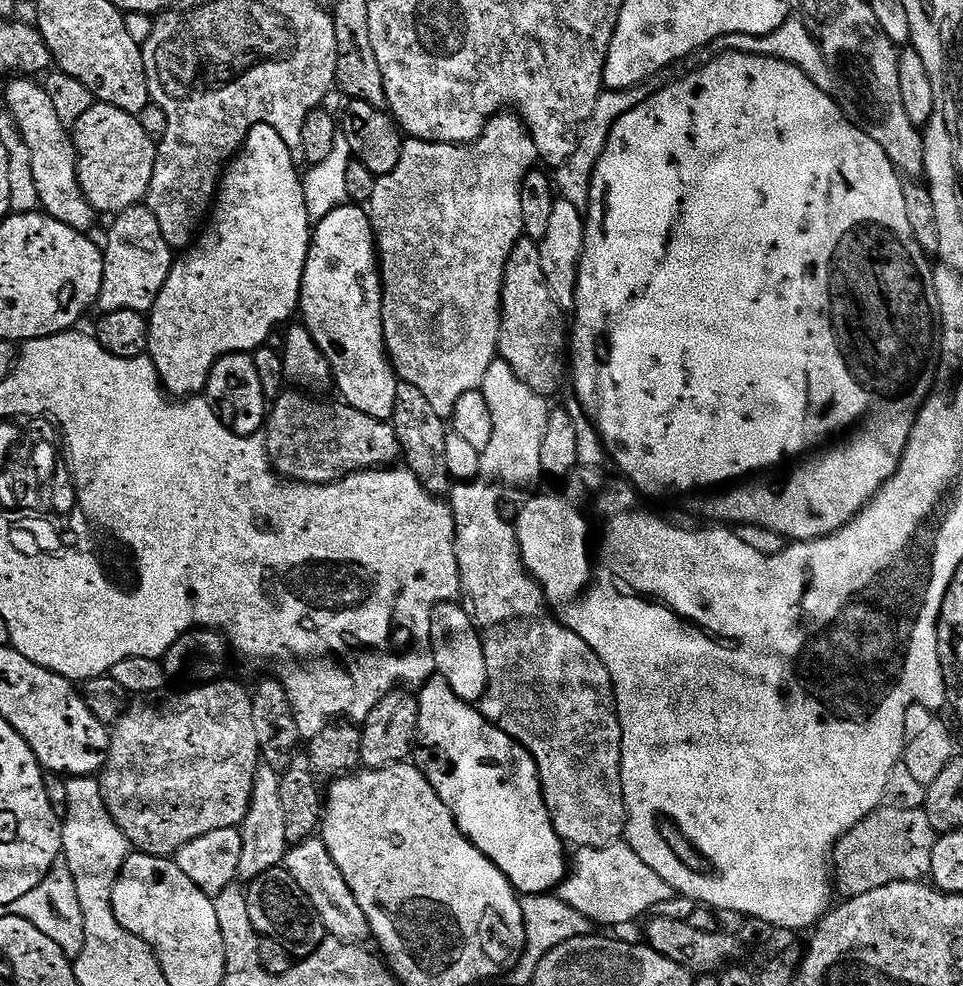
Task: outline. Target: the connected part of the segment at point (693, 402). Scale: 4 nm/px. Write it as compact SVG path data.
M730 52L730 53L722 53L722 54L721 54L721 56L718 56L718 57L716 57L716 58L714 58L714 60L713 60L713 61L712 61L712 62L710 62L710 63L709 63L709 64L708 64L708 65L704 65L704 66L702 66L702 68L701 68L701 69L698 69L698 71L696 71L696 72L689 72L689 73L687 73L687 75L686 75L686 76L684 76L684 77L682 77L682 78L680 78L680 79L677 79L677 80L676 80L676 82L675 82L675 84L674 84L674 90L676 90L676 96L672 96L672 92L671 92L671 91L673 91L673 89L672 89L672 88L671 88L671 87L668 87L668 86L667 86L667 87L664 87L664 88L663 88L663 89L661 89L661 91L660 91L660 92L658 92L658 93L656 93L656 94L654 94L654 96L653 96L653 97L652 97L652 98L650 98L650 99L649 99L649 100L648 100L648 101L646 101L646 102L644 102L644 103L643 103L643 104L641 104L641 106L640 106L640 108L636 108L636 109L634 109L634 110L630 110L630 112L629 112L629 113L627 113L627 114L625 114L625 115L624 115L624 116L621 116L621 117L620 117L620 118L618 118L618 120L617 120L617 122L616 122L616 125L614 125L614 126L613 126L613 128L612 128L612 132L611 132L611 134L609 134L609 140L608 140L608 144L607 144L607 146L606 146L606 147L605 147L605 152L604 152L604 153L603 153L603 154L602 154L602 156L601 156L601 160L600 160L600 161L598 161L598 163L597 163L597 166L596 166L596 172L595 172L595 173L594 173L594 174L593 174L593 176L592 176L592 189L591 189L591 190L590 190L590 192L589 192L589 202L588 202L588 206L587 206L587 209L586 209L586 219L585 219L585 221L584 221L584 249L583 249L583 250L582 250L582 258L581 258L581 259L580 259L580 273L579 273L579 274L578 274L578 286L577 286L577 287L576 287L576 307L575 307L575 309L574 309L574 315L576 315L576 317L574 317L574 318L573 318L573 320L572 320L572 317L571 317L571 320L570 320L570 388L571 388L571 384L572 384L572 388L573 388L573 390L574 390L574 391L576 391L576 392L573 392L573 393L574 393L574 399L576 399L576 400L577 400L577 402L579 402L579 403L580 403L580 404L581 404L581 406L582 406L582 407L583 407L583 408L584 408L584 413L585 413L585 415L586 415L586 416L587 416L587 417L588 417L588 418L589 418L589 420L591 420L591 421L592 421L592 423L593 423L593 424L594 424L594 425L595 425L595 428L596 428L596 430L597 430L597 432L599 432L599 435L600 435L600 439L601 439L601 440L602 440L602 441L603 441L603 445L604 445L604 449L605 449L605 451L606 451L606 452L607 452L607 455L608 455L608 456L609 456L609 457L610 457L610 460L611 460L611 463L612 463L612 464L613 464L613 462L614 462L614 463L616 463L616 464L617 464L617 466L618 466L618 467L620 467L620 472L621 472L621 474L622 474L622 475L624 475L624 476L625 476L625 477L624 477L624 476L621 476L621 477L623 477L623 479L624 479L624 480L625 480L625 481L627 481L627 483L628 483L628 484L629 484L629 485L631 485L631 487L632 487L632 488L633 488L633 489L635 489L635 491L636 491L636 492L637 492L637 493L639 493L639 495L640 495L640 496L641 496L641 497L644 497L644 496L649 496L649 498L650 498L650 499L652 499L652 500L665 500L665 502L666 502L666 503L668 503L668 504L672 504L672 503L676 503L676 504L681 504L681 506L682 506L682 507L684 507L684 508L689 508L689 510L690 510L690 511L692 511L692 512L697 512L697 514L698 514L698 515L700 515L700 516L705 516L705 518L706 518L706 519L708 519L708 520L705 520L705 521L708 521L708 522L719 522L719 523L720 523L720 524L721 524L721 525L724 525L724 526L739 526L739 525L744 525L744 524L749 524L749 525L750 525L750 526L758 526L758 527L764 527L764 528L765 528L765 529L766 529L766 530L770 530L770 531L773 531L773 532L774 532L774 534L778 534L778 535L782 535L782 536L784 536L784 538L785 538L785 539L786 539L786 540L787 540L787 541L788 541L788 542L803 542L803 541L806 541L806 540L821 540L821 538L823 538L823 536L832 536L832 535L833 535L833 534L835 534L835 533L836 533L836 532L838 532L838 531L840 531L840 530L842 530L842 529L843 529L843 528L844 528L844 527L846 527L846 526L847 526L847 525L848 525L848 524L849 524L849 523L850 523L850 521L851 521L851 520L853 520L853 519L854 519L854 517L856 517L856 516L857 516L857 514L859 514L859 512L860 512L860 511L862 511L862 510L863 510L863 508L865 508L865 507L866 507L866 506L867 506L867 504L869 504L869 503L870 503L870 501L871 501L871 500L872 500L872 499L874 499L874 498L875 498L875 497L876 497L876 495L877 495L877 494L878 494L878 493L880 493L880 490L881 490L881 488L883 488L883 486L884 486L884 483L886 483L886 481L888 481L888 480L889 480L889 479L890 479L890 478L891 478L891 477L892 477L892 475L893 475L893 474L895 474L895 472L897 472L897 471L898 471L898 469L899 469L899 468L900 468L900 463L901 463L901 462L902 462L902 454L903 454L903 453L904 453L904 451L905 451L905 450L906 450L906 446L907 446L907 445L908 445L908 439L909 439L909 438L910 438L910 430L911 430L911 429L912 429L912 427L913 427L913 426L914 426L914 422L915 422L915 421L916 421L916 416L917 416L917 415L918 415L918 414L919 414L919 412L920 412L920 408L921 408L921 406L923 406L923 405L924 405L924 403L925 403L925 402L927 402L927 400L928 400L928 397L929 397L929 396L931 396L931 395L932 395L932 393L933 393L933 391L934 391L934 389L935 389L935 388L936 388L936 387L937 387L937 384L938 384L938 373L939 373L939 371L940 371L940 347L941 347L941 346L942 346L942 338L941 338L941 337L940 337L940 334L941 334L941 330L940 330L940 303L939 303L939 302L938 302L938 294L937 294L937 293L936 293L936 277L935 277L935 275L934 275L934 268L933 268L933 265L932 265L932 264L931 264L931 263L930 263L930 260L929 260L929 257L928 257L928 256L927 256L927 255L926 255L926 253L925 253L925 252L924 252L924 251L923 251L923 250L922 250L922 248L921 248L921 246L920 246L920 244L919 244L919 242L918 242L918 241L917 241L917 240L916 240L916 239L915 239L915 238L914 238L914 230L910 230L910 218L906 218L906 198L902 198L902 190L903 190L903 189L904 189L904 184L903 184L903 183L902 183L902 177L901 177L901 175L900 175L900 173L899 173L899 172L897 172L897 170L896 170L896 168L895 168L895 167L894 167L894 166L893 166L893 165L892 165L892 163L891 163L891 162L890 162L890 158L886 158L886 154L885 154L885 153L884 153L884 151L883 151L883 150L882 150L882 146L878 146L878 142L874 142L874 138L870 138L870 137L869 137L869 136L867 136L867 135L866 135L866 133L865 133L865 132L864 132L864 131L862 131L862 130L861 130L861 129L860 129L860 128L857 128L857 127L856 127L856 125L855 125L855 124L853 124L853 123L852 123L852 121L851 121L851 120L849 120L849 119L848 119L848 117L847 117L847 116L845 116L845 115L844 115L844 113L843 113L843 112L841 112L841 110L840 110L840 105L839 105L839 104L837 104L837 103L836 103L836 101L835 101L835 99L833 99L833 97L832 97L832 96L831 96L831 95L829 95L829 93L826 93L826 92L824 92L824 91L822 91L822 89L821 89L821 88L819 88L819 87L818 87L818 86L814 86L814 82L810 82L810 78L806 78L806 74L802 74L802 70L798 70L798 69L797 69L797 68L796 68L796 67L795 67L795 66L794 66L794 65L793 65L793 64L787 64L787 63L786 63L786 62L782 62L782 61L781 61L781 60L779 60L779 59L778 59L778 58L770 58L770 57L769 57L769 56L759 56L759 55L758 55L758 54L750 54L750 53L749 53L749 52Z

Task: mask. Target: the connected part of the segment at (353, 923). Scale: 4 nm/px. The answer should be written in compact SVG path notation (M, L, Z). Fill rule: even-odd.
M313 838L301 844L291 845L282 866L292 875L294 882L302 886L306 898L314 902L314 910L318 910L324 923L324 931L331 939L340 940L344 944L363 945L364 939L372 936L372 927L366 914L362 914L362 906L358 906L358 898L354 898L350 886L346 886L342 870L334 866L334 858L330 858L330 850L323 839Z

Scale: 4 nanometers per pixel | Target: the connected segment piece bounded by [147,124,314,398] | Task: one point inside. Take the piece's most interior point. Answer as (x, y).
(242, 278)

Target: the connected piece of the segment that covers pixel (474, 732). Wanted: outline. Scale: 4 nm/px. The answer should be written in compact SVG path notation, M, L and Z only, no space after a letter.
M438 674L419 689L418 730L414 748L414 763L430 786L442 798L456 820L460 832L512 883L517 893L538 896L559 889L570 871L569 861L564 861L566 845L554 830L544 791L540 785L538 766L534 758L514 738L494 726L480 713L475 703L458 698Z

